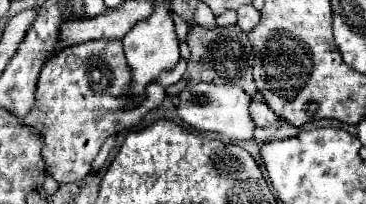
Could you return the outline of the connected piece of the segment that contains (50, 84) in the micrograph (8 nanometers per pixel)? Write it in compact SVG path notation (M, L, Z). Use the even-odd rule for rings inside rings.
M121 40L83 42L79 46L69 46L47 60L39 74L35 106L21 122L43 134L41 154L47 162L47 174L51 174L59 184L87 176L105 138L135 128L139 120L165 98L163 84L151 82L147 98L131 108L127 106L127 90L131 90L131 72L123 58Z

